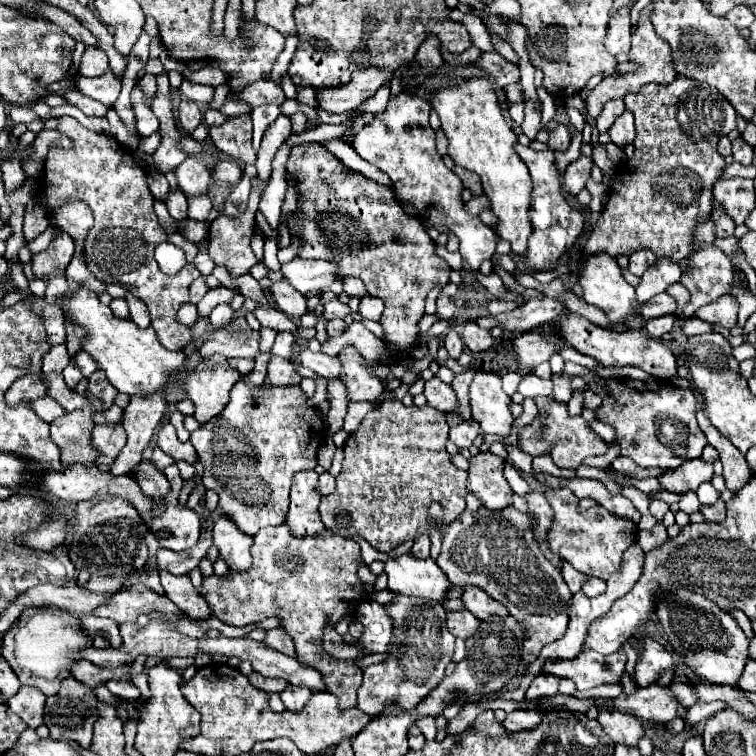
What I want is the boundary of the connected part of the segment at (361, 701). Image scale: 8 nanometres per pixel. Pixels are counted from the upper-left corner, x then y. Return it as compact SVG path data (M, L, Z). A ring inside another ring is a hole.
M394 594L390 604L384 604L394 618L394 642L388 660L364 668L364 682L358 688L358 708L370 716L384 710L386 700L396 700L400 708L414 708L426 694L444 678L444 668L454 654L454 636L446 628L446 610L438 602Z

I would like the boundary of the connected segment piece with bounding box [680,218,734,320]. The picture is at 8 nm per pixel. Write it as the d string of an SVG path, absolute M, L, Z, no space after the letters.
M706 218L706 222L698 222L698 230L694 230L694 254L690 254L690 264L686 266L680 282L688 288L690 292L690 302L684 306L684 318L690 320L696 316L696 312L710 304L716 302L720 296L730 294L732 290L732 278L734 278L734 266L730 262L730 258L726 258L726 254L722 250L718 250L718 246L714 246L716 240L716 224L712 218Z

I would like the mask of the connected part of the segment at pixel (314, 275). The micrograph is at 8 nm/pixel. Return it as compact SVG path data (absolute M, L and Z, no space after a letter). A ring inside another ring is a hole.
M294 258L288 264L282 264L284 280L294 286L298 292L308 294L310 290L322 290L332 284L336 274L336 264L326 260L302 260Z

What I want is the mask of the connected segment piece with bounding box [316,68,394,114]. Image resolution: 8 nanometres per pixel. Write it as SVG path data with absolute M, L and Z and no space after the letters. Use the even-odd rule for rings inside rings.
M378 68L356 70L352 74L350 84L346 84L346 86L318 88L316 90L318 108L332 112L332 114L344 114L344 112L356 108L360 102L374 96L382 84L392 82L392 80L394 80L394 72L390 72L390 70L378 70Z

